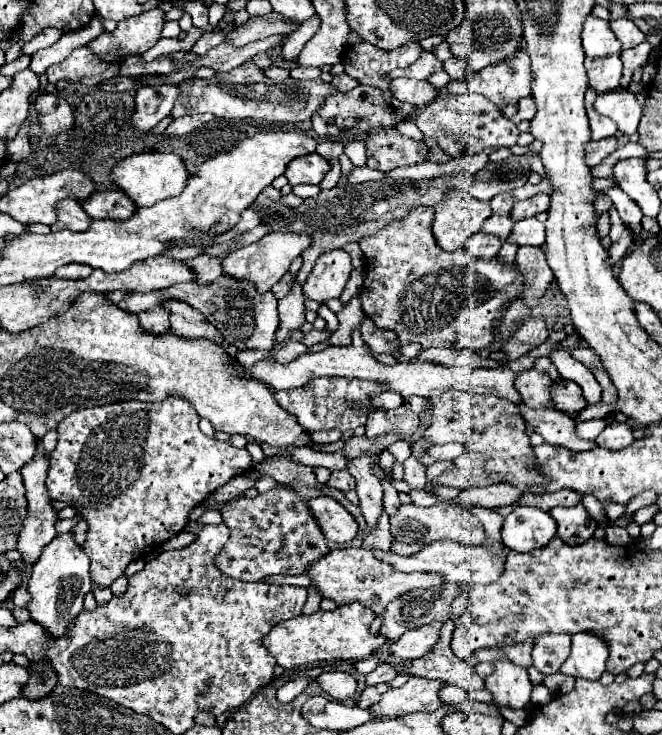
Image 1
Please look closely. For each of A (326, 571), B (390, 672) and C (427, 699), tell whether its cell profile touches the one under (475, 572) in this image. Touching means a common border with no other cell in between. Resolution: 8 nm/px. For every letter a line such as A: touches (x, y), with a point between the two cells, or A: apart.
A: touches (403, 571)
B: apart
C: apart

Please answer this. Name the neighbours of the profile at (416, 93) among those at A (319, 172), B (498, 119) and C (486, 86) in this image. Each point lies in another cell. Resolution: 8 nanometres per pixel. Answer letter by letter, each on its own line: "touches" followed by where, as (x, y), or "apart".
A: apart
B: touches (430, 102)
C: apart

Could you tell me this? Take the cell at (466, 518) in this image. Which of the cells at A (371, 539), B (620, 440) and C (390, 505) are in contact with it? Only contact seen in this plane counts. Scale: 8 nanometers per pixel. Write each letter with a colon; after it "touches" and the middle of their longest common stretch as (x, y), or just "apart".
A: touches (390, 529)
B: apart
C: touches (395, 511)

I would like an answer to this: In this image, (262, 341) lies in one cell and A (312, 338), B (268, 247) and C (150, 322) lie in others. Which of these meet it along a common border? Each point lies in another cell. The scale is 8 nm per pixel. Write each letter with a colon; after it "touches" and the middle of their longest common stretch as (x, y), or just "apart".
A: apart
B: touches (247, 281)
C: touches (149, 309)

